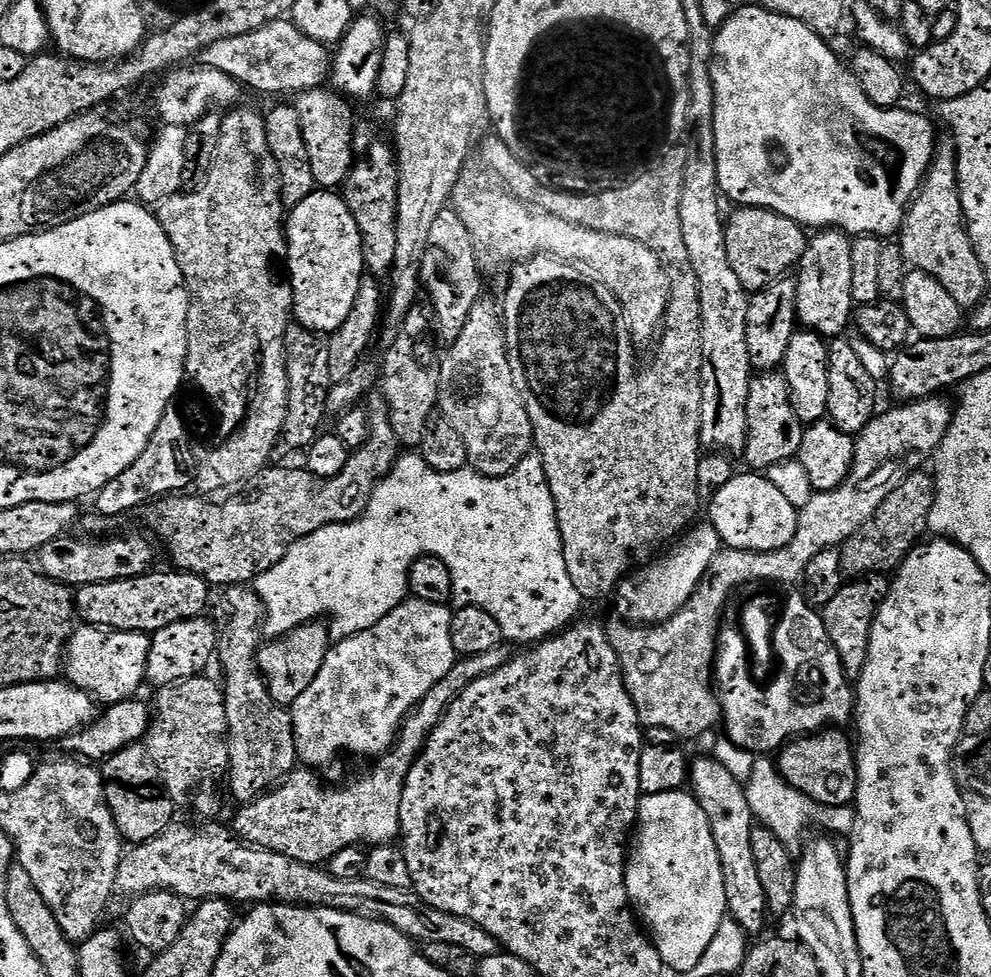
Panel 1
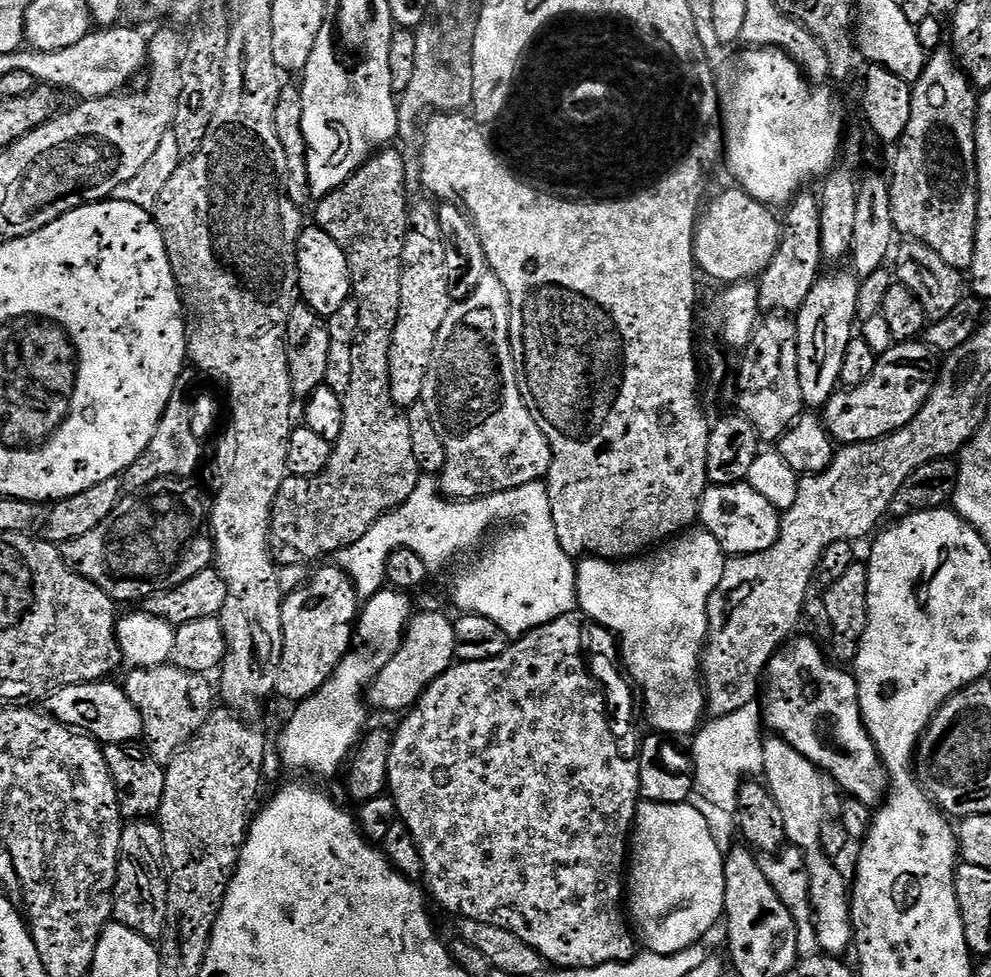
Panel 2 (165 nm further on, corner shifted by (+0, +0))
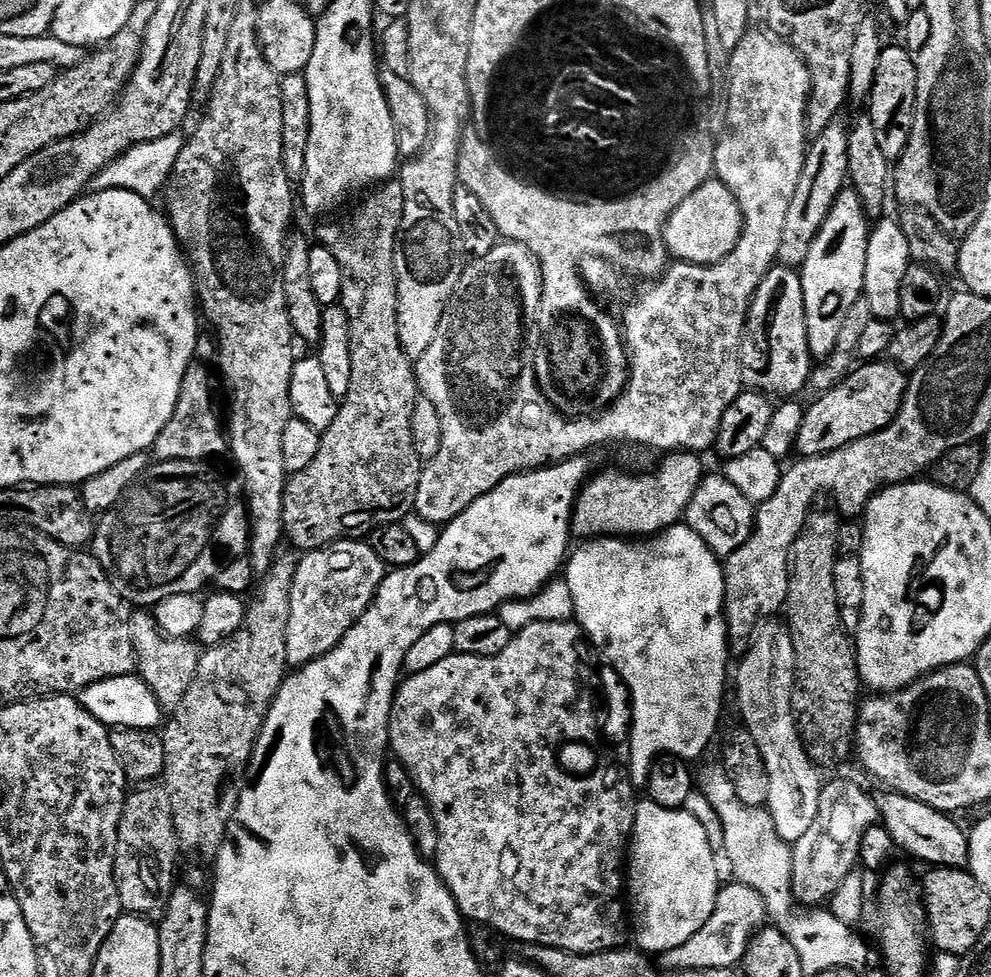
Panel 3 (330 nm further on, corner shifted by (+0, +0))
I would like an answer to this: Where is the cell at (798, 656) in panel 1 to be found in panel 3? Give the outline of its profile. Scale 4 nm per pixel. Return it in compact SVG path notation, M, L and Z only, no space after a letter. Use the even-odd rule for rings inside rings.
M891 790L882 794L878 798L882 826L901 851L906 850L930 866L964 868L969 863L969 835L953 821L953 817Z

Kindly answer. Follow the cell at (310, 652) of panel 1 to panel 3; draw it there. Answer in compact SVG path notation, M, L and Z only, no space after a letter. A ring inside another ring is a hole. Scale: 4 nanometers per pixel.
M339 540L319 552L301 555L290 592L290 622L286 630L289 665L311 664L334 651L372 604L385 575L382 558L364 540Z

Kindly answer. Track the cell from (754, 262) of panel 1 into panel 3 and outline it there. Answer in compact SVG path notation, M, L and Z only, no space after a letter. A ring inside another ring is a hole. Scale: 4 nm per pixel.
M708 180L670 218L664 227L664 245L673 261L685 264L721 264L738 246L744 229L742 210L734 194L720 180Z

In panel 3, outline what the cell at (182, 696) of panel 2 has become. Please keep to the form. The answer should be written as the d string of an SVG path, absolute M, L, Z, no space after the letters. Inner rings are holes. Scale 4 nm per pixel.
M136 610L132 613L132 650L136 653L136 668L140 679L152 688L160 702L161 709L175 710L190 690L194 674L198 670L201 649L188 638L177 638L160 630L156 617L151 611Z

